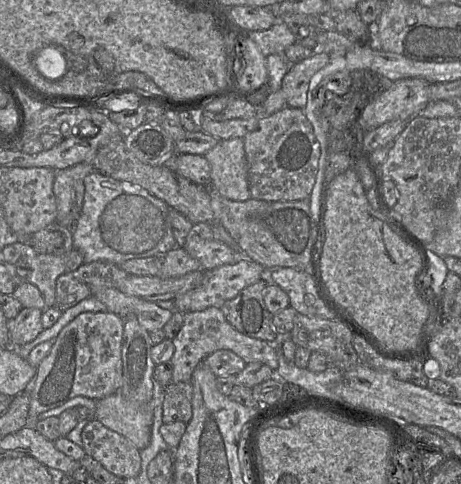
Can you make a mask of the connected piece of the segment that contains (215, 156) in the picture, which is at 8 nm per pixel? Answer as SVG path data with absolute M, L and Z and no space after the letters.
M243 138L219 140L204 156L211 167L215 193L234 201L251 198Z

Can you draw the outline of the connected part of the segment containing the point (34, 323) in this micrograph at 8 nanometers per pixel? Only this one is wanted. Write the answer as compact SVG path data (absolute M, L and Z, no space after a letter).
M22 308L15 318L7 321L9 340L16 346L34 340L44 330L41 323L42 312L37 308Z

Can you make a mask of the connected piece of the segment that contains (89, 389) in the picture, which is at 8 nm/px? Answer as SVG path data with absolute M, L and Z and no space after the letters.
M84 312L68 323L55 338L51 350L36 368L36 376L31 382L30 406L28 410L27 426L35 428L38 415L56 408L77 397L85 396L100 400L115 393L119 393L122 385L122 340L124 319L111 312Z

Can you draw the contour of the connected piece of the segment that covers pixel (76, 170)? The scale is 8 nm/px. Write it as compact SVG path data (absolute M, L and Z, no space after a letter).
M79 163L72 167L55 170L53 193L57 206L55 222L62 223L72 211L75 201L75 182L84 178L95 169L90 163Z

